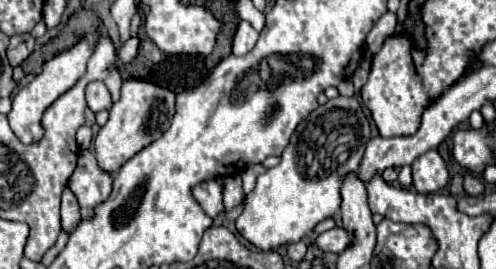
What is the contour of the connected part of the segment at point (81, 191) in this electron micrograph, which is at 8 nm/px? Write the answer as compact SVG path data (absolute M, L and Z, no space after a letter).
M81 151L77 169L69 179L69 189L79 201L81 219L91 219L93 209L111 195L111 175L97 167L93 151Z

